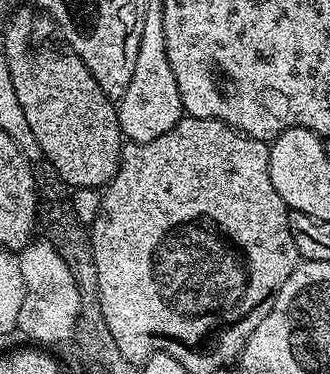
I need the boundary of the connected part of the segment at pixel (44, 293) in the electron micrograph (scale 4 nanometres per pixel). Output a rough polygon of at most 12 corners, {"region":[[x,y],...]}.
{"region":[[34,239],[17,254],[26,284],[17,332],[69,342],[80,293],[60,251]]}

